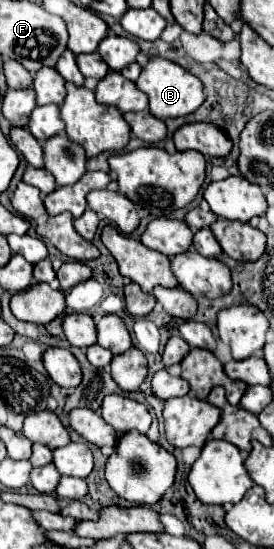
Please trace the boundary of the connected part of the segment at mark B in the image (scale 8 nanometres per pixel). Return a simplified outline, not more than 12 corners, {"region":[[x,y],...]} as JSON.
{"region":[[154,57],[136,85],[158,119],[190,115],[202,81]]}

